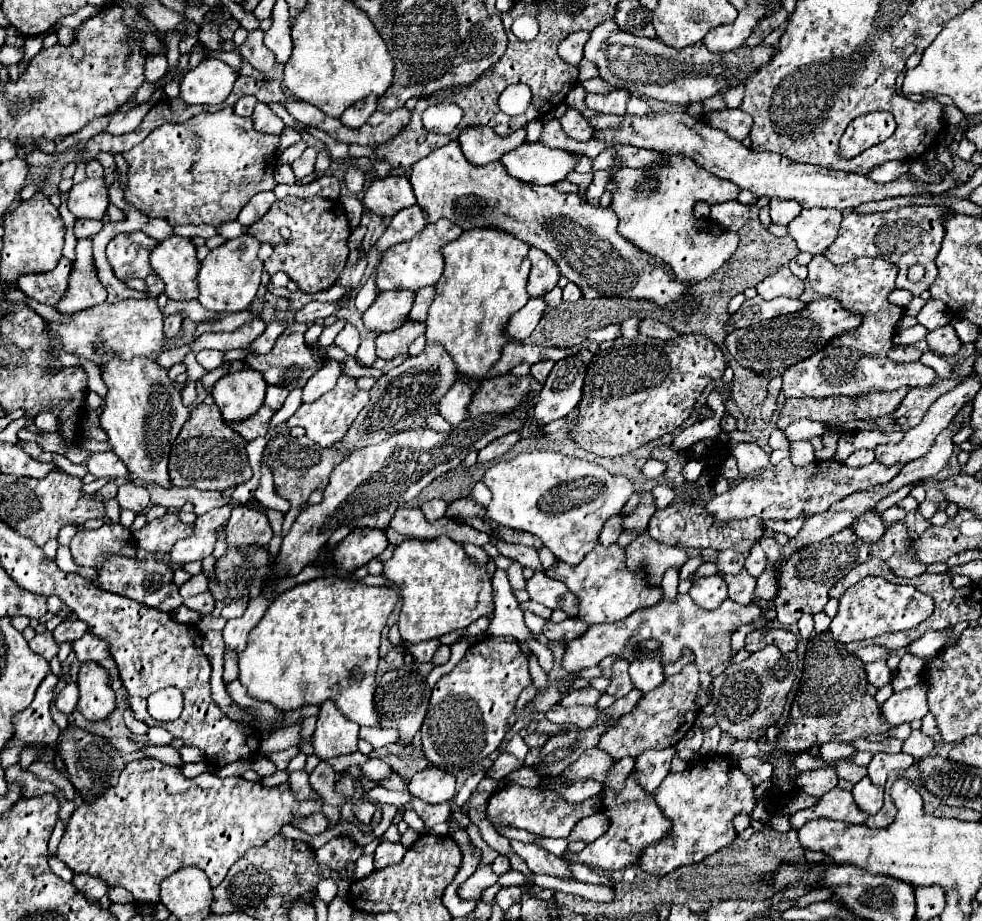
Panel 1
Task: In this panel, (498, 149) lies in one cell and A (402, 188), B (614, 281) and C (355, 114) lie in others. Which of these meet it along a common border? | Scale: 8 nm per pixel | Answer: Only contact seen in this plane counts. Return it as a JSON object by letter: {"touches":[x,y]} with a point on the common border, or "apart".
{"A":"apart","B":{"touches":[471,161]},"C":"apart"}

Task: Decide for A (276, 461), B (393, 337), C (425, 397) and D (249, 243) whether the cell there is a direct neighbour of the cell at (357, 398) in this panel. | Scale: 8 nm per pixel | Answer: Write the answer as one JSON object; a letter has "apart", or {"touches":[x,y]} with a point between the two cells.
{"A":{"touches":[318,443]},"B":"apart","C":{"touches":[355,419]},"D":"apart"}

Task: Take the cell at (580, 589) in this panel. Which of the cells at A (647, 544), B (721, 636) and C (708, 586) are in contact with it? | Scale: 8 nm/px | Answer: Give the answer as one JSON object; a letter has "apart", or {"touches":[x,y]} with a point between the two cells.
{"A":{"touches":[639,568]},"B":{"touches":[628,616]},"C":"apart"}

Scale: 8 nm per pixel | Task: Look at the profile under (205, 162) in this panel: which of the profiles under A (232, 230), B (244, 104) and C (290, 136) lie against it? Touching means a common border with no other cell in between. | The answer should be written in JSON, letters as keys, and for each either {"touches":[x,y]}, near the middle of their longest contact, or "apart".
{"A":{"touches":[226,222]},"B":{"touches":[239,115]},"C":{"touches":[276,145]}}

